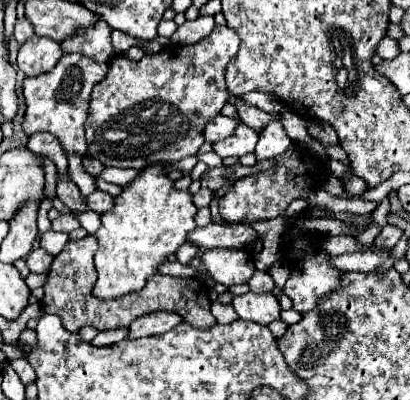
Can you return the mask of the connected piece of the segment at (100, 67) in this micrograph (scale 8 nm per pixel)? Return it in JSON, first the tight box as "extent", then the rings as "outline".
{"extent":[21,54,107,156],"outline":[[[65,54],[57,62],[57,66],[41,76],[25,78],[23,80],[23,96],[25,96],[25,116],[21,130],[31,136],[37,132],[51,132],[55,138],[59,138],[61,148],[67,156],[87,154],[87,142],[85,142],[85,120],[91,100],[91,90],[95,84],[99,84],[107,76],[107,64],[93,62],[91,58],[83,54]]]}

